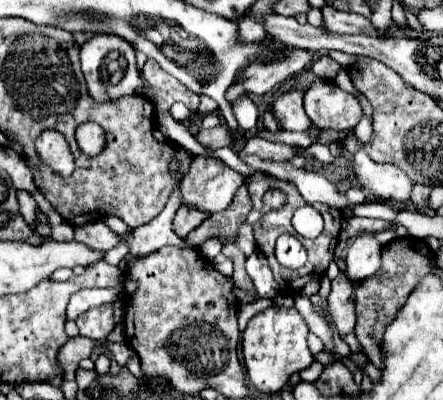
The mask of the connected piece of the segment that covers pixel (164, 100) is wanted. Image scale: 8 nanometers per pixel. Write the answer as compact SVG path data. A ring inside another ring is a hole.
M155 60L145 62L143 76L151 84L151 90L155 94L155 108L157 110L169 110L171 104L175 104L175 102L183 102L191 112L197 110L199 94L191 92L189 88L181 86L181 82L167 76L167 72Z

